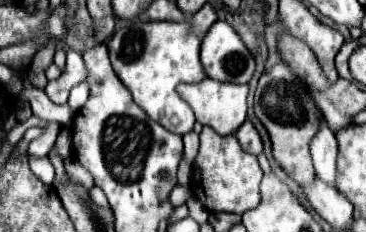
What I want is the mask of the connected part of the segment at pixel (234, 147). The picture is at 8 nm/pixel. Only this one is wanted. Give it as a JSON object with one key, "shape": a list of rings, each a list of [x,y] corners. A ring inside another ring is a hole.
{"shape":[[[204,126],[200,132],[200,152],[194,162],[194,186],[200,192],[194,192],[206,210],[210,212],[228,212],[228,214],[244,214],[250,208],[256,208],[262,202],[260,196],[260,180],[262,168],[258,158],[246,150],[242,150],[238,138],[234,134],[220,136],[210,126]]]}

